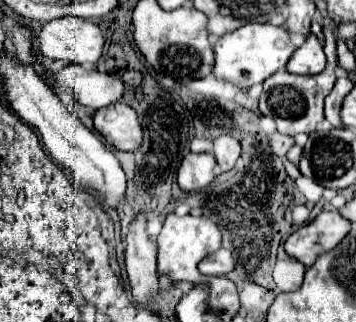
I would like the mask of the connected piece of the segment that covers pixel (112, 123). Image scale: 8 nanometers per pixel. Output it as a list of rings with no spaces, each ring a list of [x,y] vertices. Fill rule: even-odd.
[[[123,102],[109,104],[95,112],[93,116],[95,130],[117,150],[135,152],[141,144],[143,130],[137,120],[137,114],[131,106]]]

